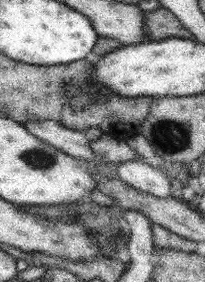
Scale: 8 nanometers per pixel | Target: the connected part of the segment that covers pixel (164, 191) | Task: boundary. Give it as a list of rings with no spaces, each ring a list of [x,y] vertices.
[[[129,160],[119,163],[115,167],[116,178],[139,189],[141,192],[163,198],[170,196],[170,184],[167,175],[162,170],[156,169],[143,160]]]

